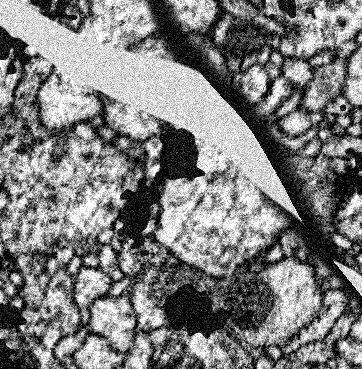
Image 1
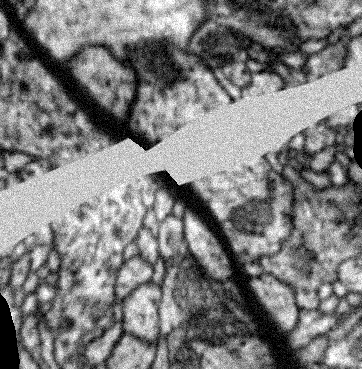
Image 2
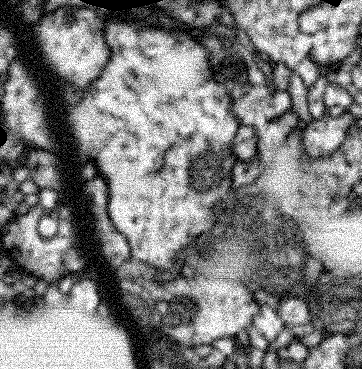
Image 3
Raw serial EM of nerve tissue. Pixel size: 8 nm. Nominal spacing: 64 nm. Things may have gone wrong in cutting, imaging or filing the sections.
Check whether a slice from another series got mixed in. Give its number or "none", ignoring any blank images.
none

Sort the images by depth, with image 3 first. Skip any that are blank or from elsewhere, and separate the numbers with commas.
3, 1, 2

